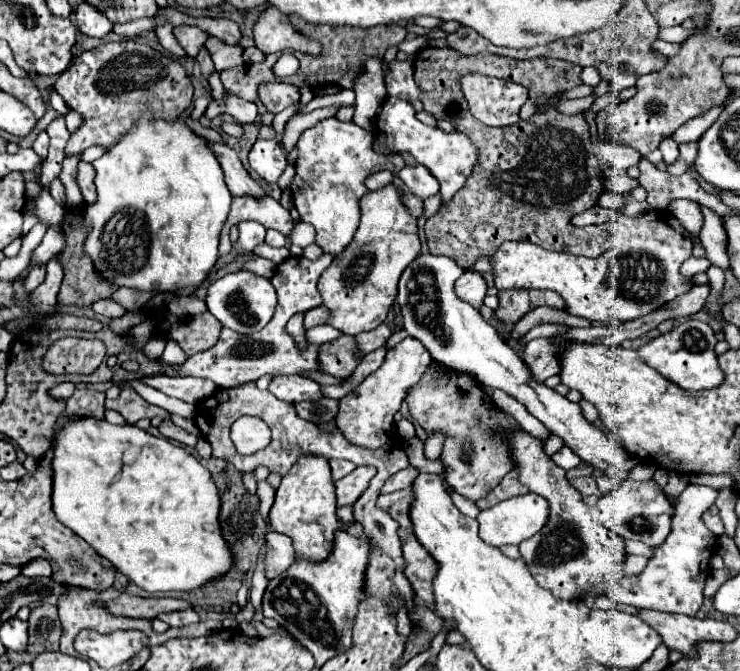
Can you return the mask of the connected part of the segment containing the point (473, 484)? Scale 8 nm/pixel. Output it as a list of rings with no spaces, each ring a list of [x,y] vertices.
[[[428,367],[424,377],[408,389],[404,401],[408,403],[412,419],[416,419],[426,433],[440,431],[446,435],[440,459],[446,465],[444,481],[456,493],[470,501],[478,501],[514,469],[516,463],[510,453],[508,437],[510,433],[520,431],[520,425],[516,425],[500,407],[492,405],[492,399],[472,375],[460,371],[446,371],[442,375]]]

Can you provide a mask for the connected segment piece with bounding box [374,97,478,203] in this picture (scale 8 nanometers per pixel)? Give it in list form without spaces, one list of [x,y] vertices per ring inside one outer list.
[[[386,97],[382,111],[376,119],[378,127],[378,141],[376,141],[376,153],[386,153],[386,151],[408,151],[420,165],[428,167],[432,175],[436,175],[440,183],[440,193],[442,201],[450,201],[458,189],[464,187],[468,175],[472,175],[472,169],[478,161],[478,149],[474,143],[460,131],[446,133],[440,127],[428,127],[416,119],[414,107],[396,97]]]

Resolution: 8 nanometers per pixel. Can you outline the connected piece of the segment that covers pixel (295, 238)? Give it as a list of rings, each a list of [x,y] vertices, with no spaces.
[[[300,221],[300,223],[294,227],[292,233],[294,233],[294,235],[290,237],[292,243],[294,243],[294,245],[300,245],[300,247],[308,247],[308,245],[314,243],[314,239],[316,239],[316,229],[312,229],[312,225],[308,225],[308,223],[304,223],[304,221]]]

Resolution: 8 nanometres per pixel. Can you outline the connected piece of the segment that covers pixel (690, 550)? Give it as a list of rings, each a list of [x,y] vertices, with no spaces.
[[[688,485],[676,497],[676,513],[672,517],[672,531],[664,545],[654,549],[654,557],[648,561],[646,569],[640,575],[624,577],[620,581],[616,601],[634,605],[638,609],[654,609],[664,613],[682,613],[696,615],[704,601],[704,585],[710,575],[710,557],[714,555],[716,535],[708,531],[702,521],[702,515],[714,505],[718,491],[702,485]]]

